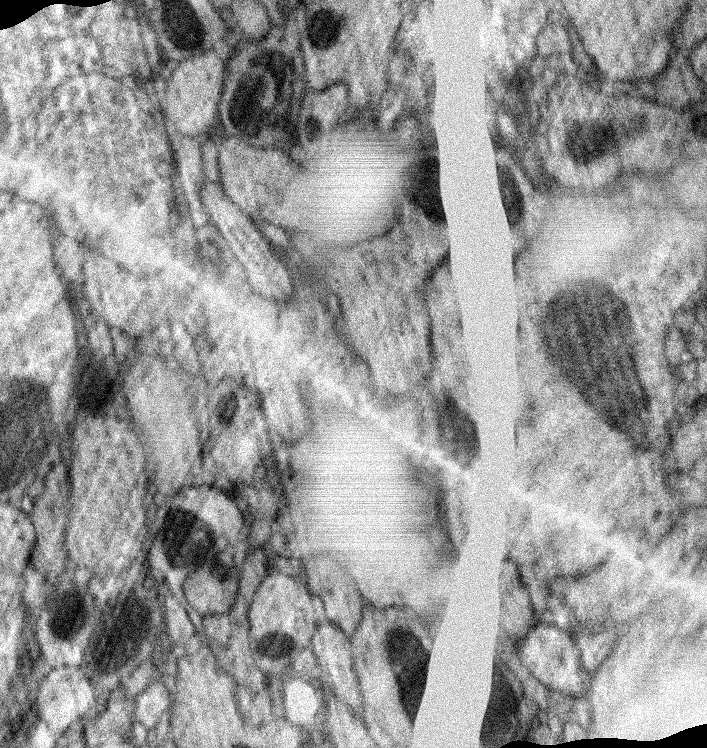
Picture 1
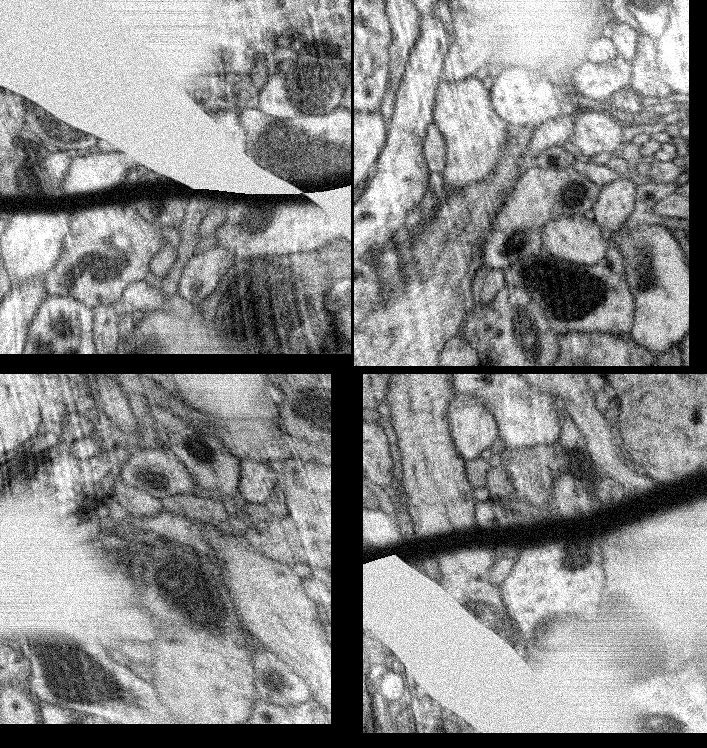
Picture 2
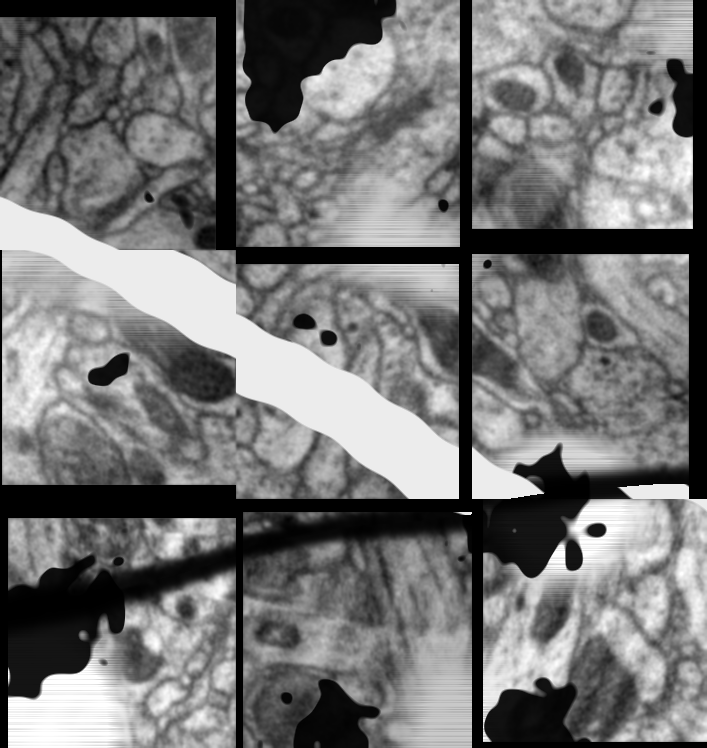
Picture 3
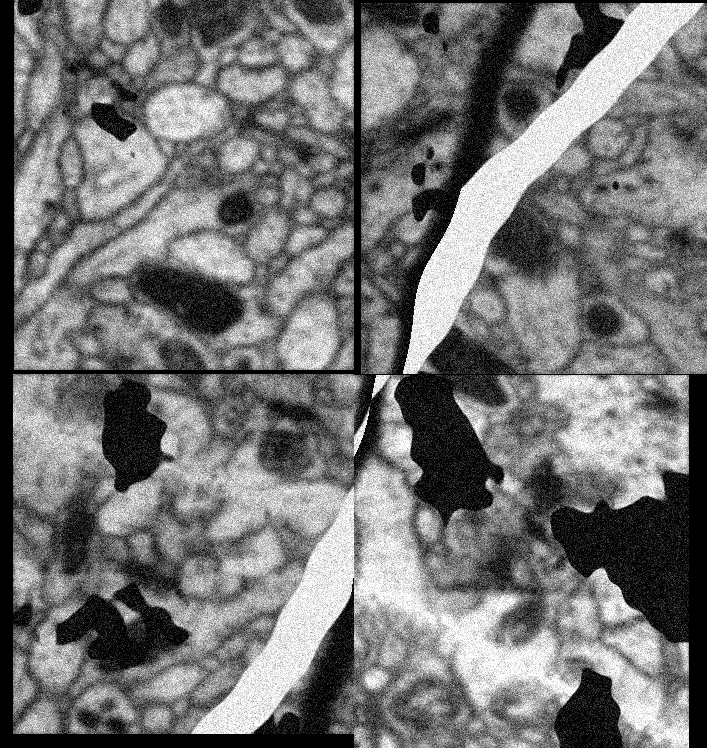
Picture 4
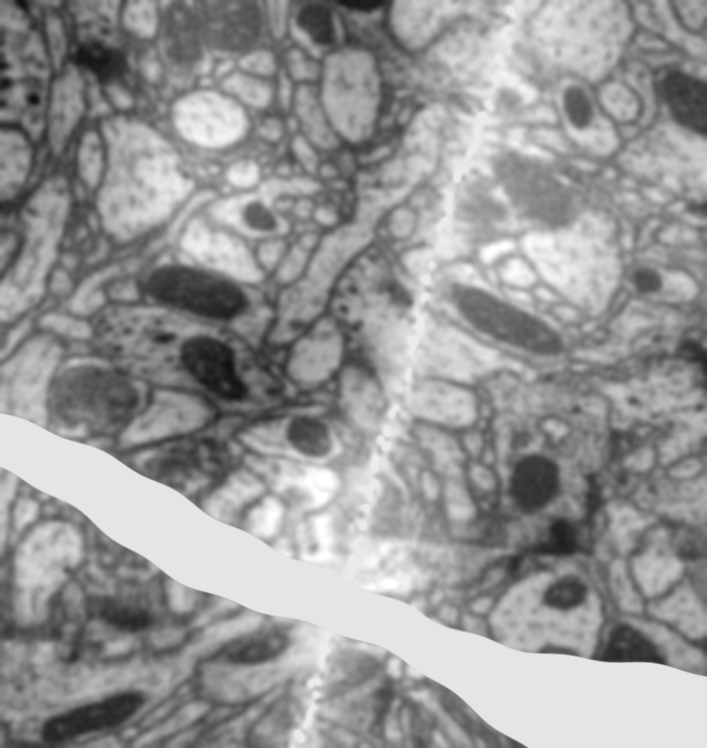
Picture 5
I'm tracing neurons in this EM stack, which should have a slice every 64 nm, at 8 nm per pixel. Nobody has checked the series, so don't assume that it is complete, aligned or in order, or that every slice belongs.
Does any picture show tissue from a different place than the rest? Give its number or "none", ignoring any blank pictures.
1

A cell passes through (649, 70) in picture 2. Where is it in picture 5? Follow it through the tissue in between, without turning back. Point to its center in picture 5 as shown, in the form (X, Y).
(306, 104)

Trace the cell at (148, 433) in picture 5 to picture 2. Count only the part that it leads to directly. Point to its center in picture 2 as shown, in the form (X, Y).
(223, 26)

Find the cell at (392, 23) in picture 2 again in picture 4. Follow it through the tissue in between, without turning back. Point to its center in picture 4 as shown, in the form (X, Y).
(44, 93)

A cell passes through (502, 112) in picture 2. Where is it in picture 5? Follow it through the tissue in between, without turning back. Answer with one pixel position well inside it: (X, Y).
(206, 119)

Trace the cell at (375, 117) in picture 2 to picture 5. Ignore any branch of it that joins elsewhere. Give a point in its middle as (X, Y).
(6, 156)

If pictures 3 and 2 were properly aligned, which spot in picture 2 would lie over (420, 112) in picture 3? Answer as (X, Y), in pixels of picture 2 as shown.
(56, 462)

